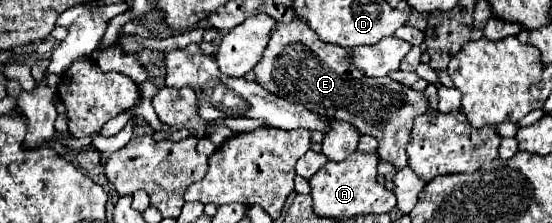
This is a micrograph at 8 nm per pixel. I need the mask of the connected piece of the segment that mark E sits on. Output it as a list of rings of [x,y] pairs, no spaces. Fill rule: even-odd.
[[[295,17],[289,23],[279,21],[273,27],[271,41],[255,65],[257,83],[267,91],[301,103],[309,111],[327,119],[339,119],[351,123],[359,133],[371,135],[379,141],[379,157],[403,169],[409,161],[407,145],[413,127],[413,119],[429,109],[429,101],[423,91],[413,91],[389,77],[369,79],[359,73],[347,59],[347,51],[333,43],[317,39],[317,33],[301,19]]]

